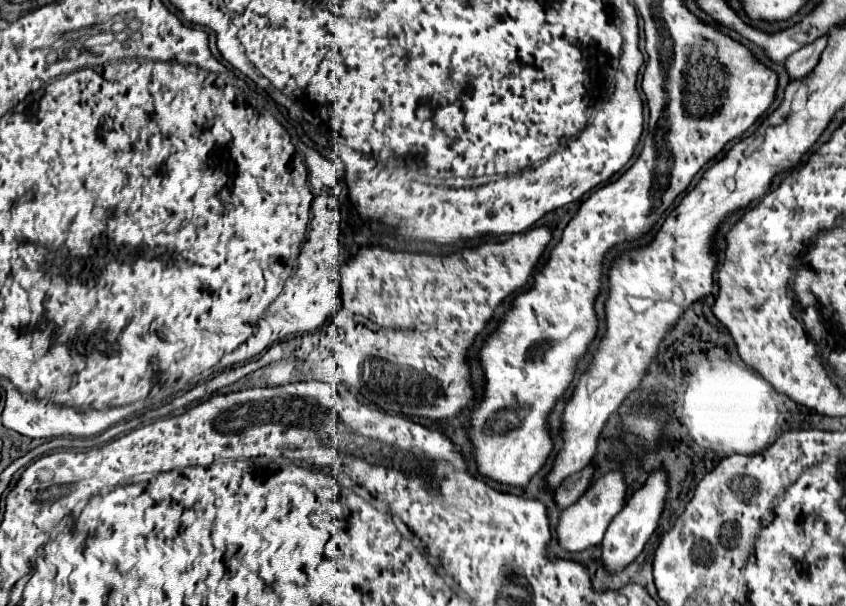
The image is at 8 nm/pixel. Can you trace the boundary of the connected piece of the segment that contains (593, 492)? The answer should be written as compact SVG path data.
M610 470L608 474L604 474L602 478L598 478L582 496L574 506L568 506L558 522L556 534L558 534L558 544L564 550L570 552L580 552L586 550L590 546L596 546L602 542L604 532L608 528L608 524L612 522L612 518L624 508L624 498L626 498L626 480L624 480L624 472L622 470Z

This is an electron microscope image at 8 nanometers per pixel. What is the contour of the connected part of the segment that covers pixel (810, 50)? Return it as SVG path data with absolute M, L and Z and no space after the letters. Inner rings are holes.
M822 36L820 40L814 40L810 44L806 44L802 50L794 52L788 60L786 60L786 68L790 78L802 78L806 76L820 60L820 54L824 52L828 44L828 36Z

